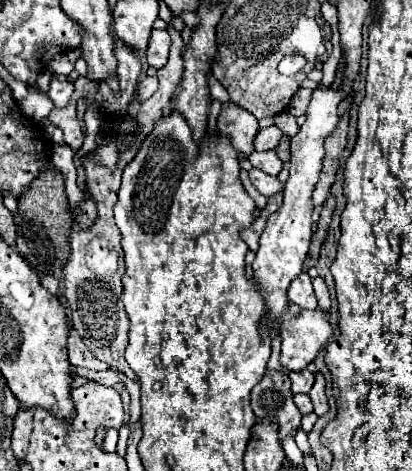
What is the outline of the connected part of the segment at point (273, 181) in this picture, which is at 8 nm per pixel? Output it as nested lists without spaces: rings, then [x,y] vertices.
[[[251,169],[249,171],[249,179],[253,183],[253,187],[261,193],[261,195],[275,195],[283,189],[283,185],[279,183],[277,177],[273,175],[267,175],[265,171],[257,171],[257,169]]]

